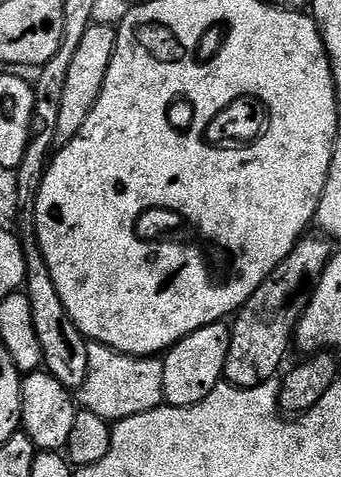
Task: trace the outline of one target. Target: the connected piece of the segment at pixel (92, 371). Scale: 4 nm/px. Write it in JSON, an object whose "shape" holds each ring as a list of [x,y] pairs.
{"shape":[[[89,341],[86,348],[89,371],[85,385],[77,393],[82,408],[96,413],[108,422],[116,423],[162,406],[165,398],[164,367],[160,358],[121,354],[120,351],[93,341]]]}

